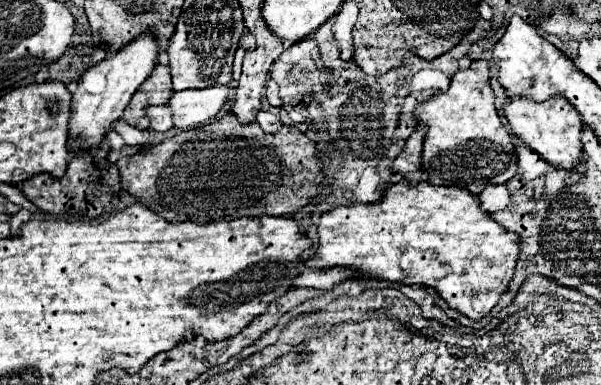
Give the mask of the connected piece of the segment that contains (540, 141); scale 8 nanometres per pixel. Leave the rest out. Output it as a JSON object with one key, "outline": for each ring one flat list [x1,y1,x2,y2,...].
{"outline":[[511,98,505,106,505,116,511,124,513,134,525,142,533,152,543,156,555,168,575,168,583,160,583,144,581,144,581,130,583,122,581,116,565,102,565,98,551,98,543,104,529,102,527,98]]}

